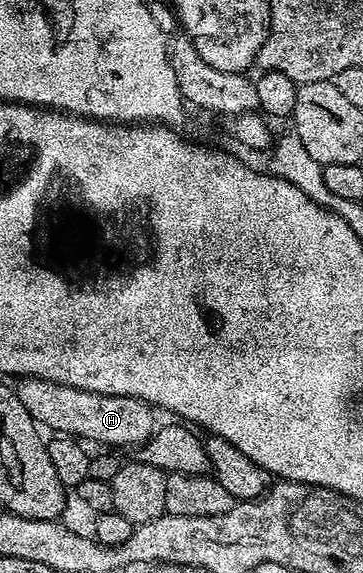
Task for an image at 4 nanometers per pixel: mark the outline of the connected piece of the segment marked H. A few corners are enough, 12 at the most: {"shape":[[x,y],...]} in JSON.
{"shape":[[39,377],[17,382],[34,422],[98,447],[154,436],[155,410]]}

